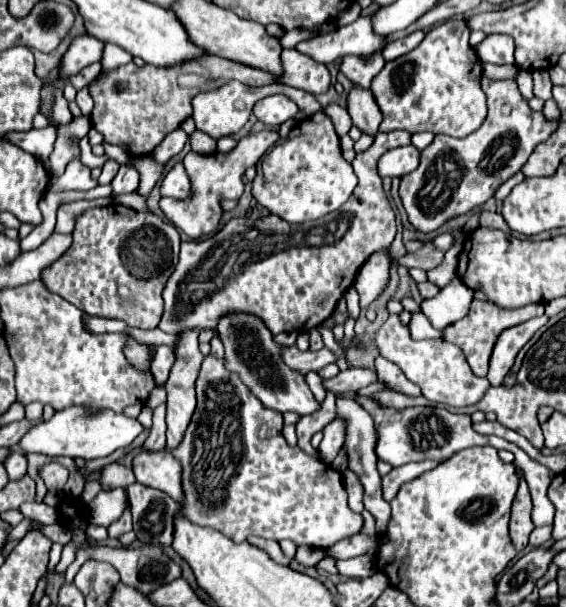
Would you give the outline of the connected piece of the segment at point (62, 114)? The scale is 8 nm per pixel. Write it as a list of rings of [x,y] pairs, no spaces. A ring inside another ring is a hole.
[[[58,79],[54,85],[56,85],[56,103],[54,103],[54,107],[52,107],[54,121],[56,121],[58,125],[66,125],[66,123],[72,121],[72,113],[68,111],[68,103],[66,103],[64,97],[62,97],[62,87],[64,87],[64,83]]]

